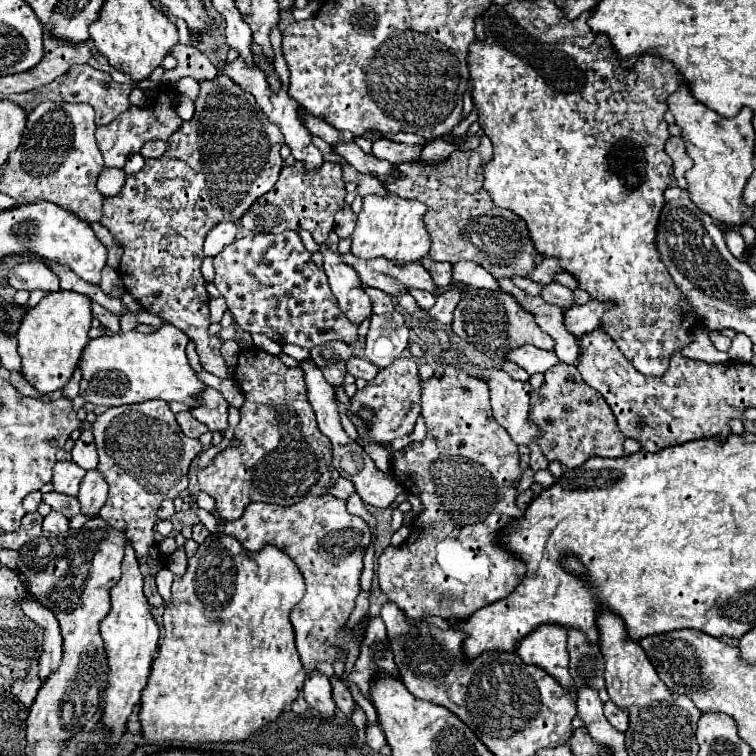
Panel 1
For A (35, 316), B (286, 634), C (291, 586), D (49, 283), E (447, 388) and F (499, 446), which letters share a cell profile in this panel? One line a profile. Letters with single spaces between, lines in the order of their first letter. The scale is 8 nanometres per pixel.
A
B C
D
E F

